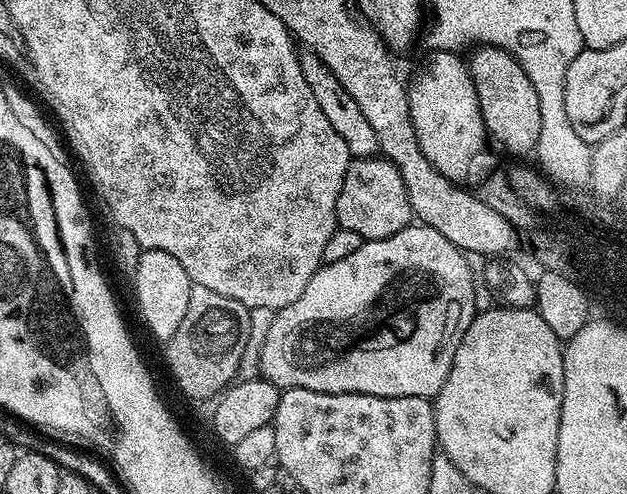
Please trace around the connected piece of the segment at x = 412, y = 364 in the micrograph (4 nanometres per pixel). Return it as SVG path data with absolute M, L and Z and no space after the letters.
M412 223L389 235L385 239L364 241L353 255L340 259L337 263L320 265L319 270L309 279L309 287L301 295L301 299L293 299L289 307L278 310L273 319L273 327L269 327L269 335L265 335L265 343L257 351L259 357L258 372L272 381L277 388L308 389L322 393L360 393L361 395L377 395L378 397L425 397L433 399L445 387L445 379L453 367L453 355L469 327L469 323L476 315L475 290L477 282L467 266L468 258L463 250L458 249L445 235L433 231L433 227L422 223Z

